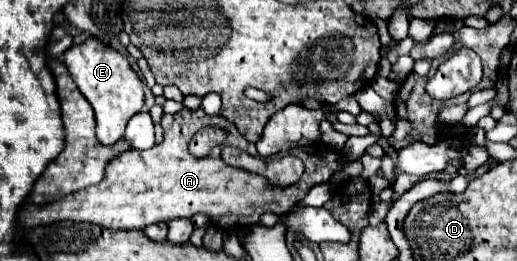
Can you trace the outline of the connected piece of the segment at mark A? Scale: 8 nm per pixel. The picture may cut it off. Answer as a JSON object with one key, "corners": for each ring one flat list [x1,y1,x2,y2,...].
{"corners":[[199,108,195,112,183,110,179,114,163,114,160,124,163,126,161,144,143,152,123,152,107,164,105,176,99,184,73,192,63,200,43,206,29,202,23,204,17,212,17,224,23,228,35,228,71,220,99,224,109,230,145,230,149,224,169,222,175,218,191,218,193,214,201,212,213,222,213,226,235,230,239,226,255,224,259,210,271,210,265,208,265,190,269,190,269,182,263,176,227,166,219,156,221,148,211,150,211,154,205,158,193,158,187,150,195,130,209,124,229,126,227,120,223,120,219,114,207,116]]}

